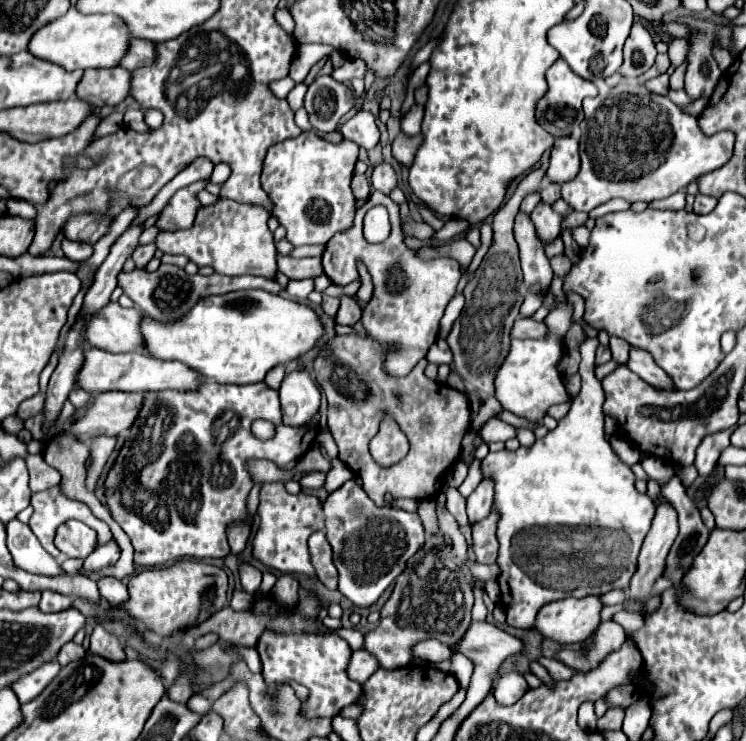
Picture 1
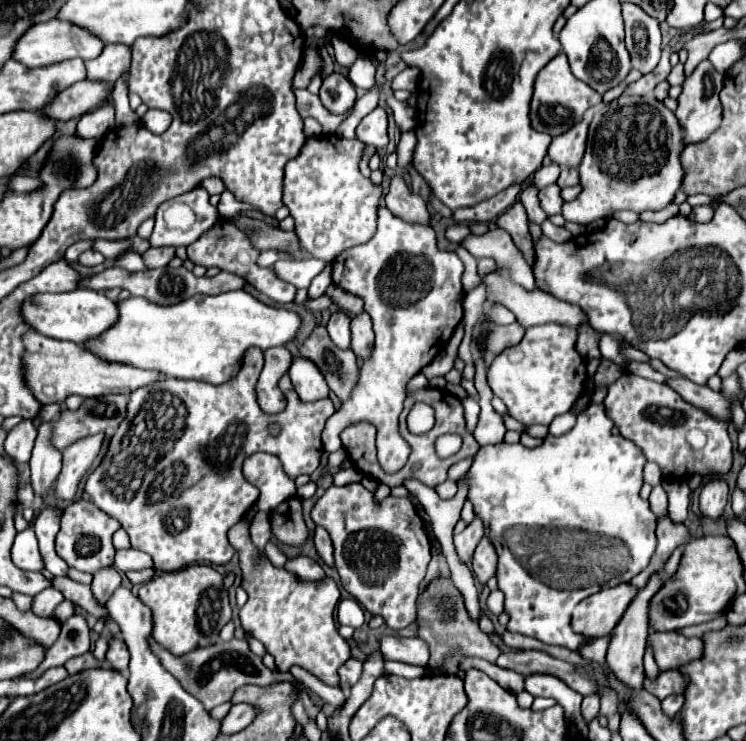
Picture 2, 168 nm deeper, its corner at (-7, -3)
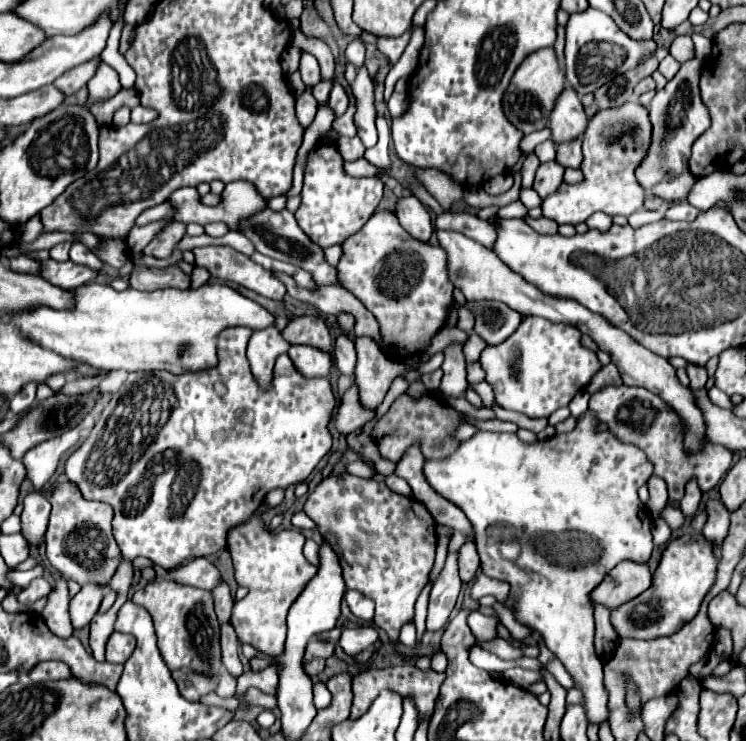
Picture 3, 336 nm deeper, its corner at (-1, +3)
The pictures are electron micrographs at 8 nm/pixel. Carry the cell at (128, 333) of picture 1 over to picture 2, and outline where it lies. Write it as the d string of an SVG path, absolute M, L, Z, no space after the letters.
M79 288L67 294L37 294L35 298L29 298L23 306L23 318L43 336L85 344L89 340L97 340L103 332L115 326L119 320L119 310L115 302L105 298L105 294Z

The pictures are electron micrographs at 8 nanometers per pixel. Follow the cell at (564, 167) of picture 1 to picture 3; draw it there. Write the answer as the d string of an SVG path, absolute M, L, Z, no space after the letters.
M567 86L557 96L551 112L551 132L553 132L551 138L555 140L555 144L579 138L585 132L585 126L587 126L587 116L583 104L577 92L573 92L573 88Z

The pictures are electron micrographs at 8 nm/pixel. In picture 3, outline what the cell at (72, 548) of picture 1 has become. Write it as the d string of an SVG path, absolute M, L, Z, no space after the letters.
M59 482L51 494L51 518L49 528L45 534L45 556L49 564L65 578L75 580L77 584L97 584L101 588L107 588L109 580L113 578L119 562L121 562L121 550L113 538L111 532L111 520L113 520L113 508L103 502L91 502L85 500L79 492L77 484L73 482Z

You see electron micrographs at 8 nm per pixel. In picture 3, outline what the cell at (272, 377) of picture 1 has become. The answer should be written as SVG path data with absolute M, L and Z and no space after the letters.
M275 326L253 332L249 346L247 346L247 358L251 362L251 372L255 374L261 386L269 384L275 358L279 354L285 354L287 350L289 350L289 344L285 342L285 338Z

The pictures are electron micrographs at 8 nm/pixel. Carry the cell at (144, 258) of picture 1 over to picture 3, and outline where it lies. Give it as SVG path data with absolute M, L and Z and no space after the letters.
M167 222L165 228L161 228L161 232L145 246L145 254L147 256L155 256L155 258L167 258L171 256L173 248L177 246L177 242L185 236L185 224L183 222Z

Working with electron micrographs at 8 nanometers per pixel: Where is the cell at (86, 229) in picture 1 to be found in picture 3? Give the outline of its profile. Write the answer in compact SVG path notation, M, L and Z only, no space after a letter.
M63 242L63 244L53 246L53 248L49 250L49 254L51 254L51 258L53 258L53 260L65 262L65 260L69 260L69 248L71 248L71 242Z

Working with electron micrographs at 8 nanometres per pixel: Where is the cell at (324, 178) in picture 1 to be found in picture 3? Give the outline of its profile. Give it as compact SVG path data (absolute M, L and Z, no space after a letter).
M317 144L307 158L305 182L301 190L301 206L295 212L297 224L321 248L341 244L373 216L383 198L383 182L379 178L351 178L343 172L343 158L331 144Z

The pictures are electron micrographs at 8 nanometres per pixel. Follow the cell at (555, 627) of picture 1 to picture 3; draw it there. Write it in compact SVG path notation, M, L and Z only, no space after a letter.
M623 560L593 590L593 604L605 604L607 608L617 608L617 604L633 600L649 586L651 586L649 564Z

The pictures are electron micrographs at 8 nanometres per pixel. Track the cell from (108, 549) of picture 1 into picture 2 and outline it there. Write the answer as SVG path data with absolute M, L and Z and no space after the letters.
M107 566L101 568L93 574L93 582L91 582L91 590L95 594L95 598L105 604L107 598L113 594L113 590L121 584L121 574L117 572L115 566Z

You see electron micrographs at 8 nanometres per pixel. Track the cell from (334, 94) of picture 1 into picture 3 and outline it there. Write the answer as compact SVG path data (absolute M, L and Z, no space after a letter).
M289 20L289 26L291 26L291 44L305 50L305 52L311 52L319 66L321 66L321 76L323 80L331 80L333 78L333 72L335 72L335 62L333 62L333 54L331 54L331 48L319 40L319 38L313 38L313 36L305 36L301 30L295 32L295 20Z

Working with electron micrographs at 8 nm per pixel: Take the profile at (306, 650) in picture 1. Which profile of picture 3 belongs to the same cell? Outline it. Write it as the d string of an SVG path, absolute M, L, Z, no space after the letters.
M253 514L245 524L239 524L229 536L229 550L235 564L235 578L239 586L245 586L249 594L237 600L231 614L231 624L241 642L255 646L267 656L279 656L285 646L285 618L293 600L305 588L309 576L313 576L315 566L303 556L305 536L299 530L269 532L261 524L261 518Z

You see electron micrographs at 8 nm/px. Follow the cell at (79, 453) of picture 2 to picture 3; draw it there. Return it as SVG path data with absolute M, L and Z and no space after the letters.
M75 426L69 432L63 432L61 436L53 438L53 440L45 440L25 452L21 462L27 470L27 478L35 486L35 490L41 490L45 486L45 482L53 476L61 456L65 452L69 452L73 446L77 446L81 428L83 426Z

